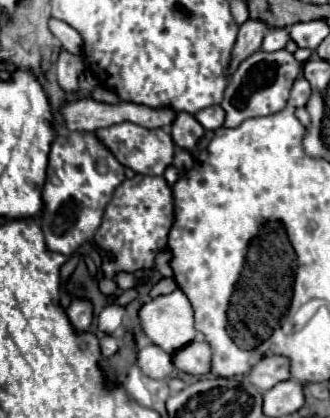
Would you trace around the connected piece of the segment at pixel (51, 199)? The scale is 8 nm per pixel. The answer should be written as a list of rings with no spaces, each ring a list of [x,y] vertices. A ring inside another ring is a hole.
[[[69,133],[65,143],[55,141],[49,153],[47,181],[43,185],[45,211],[41,219],[41,231],[49,249],[71,255],[85,241],[89,241],[103,219],[105,205],[111,201],[113,191],[123,183],[125,167],[105,149],[95,135]]]

